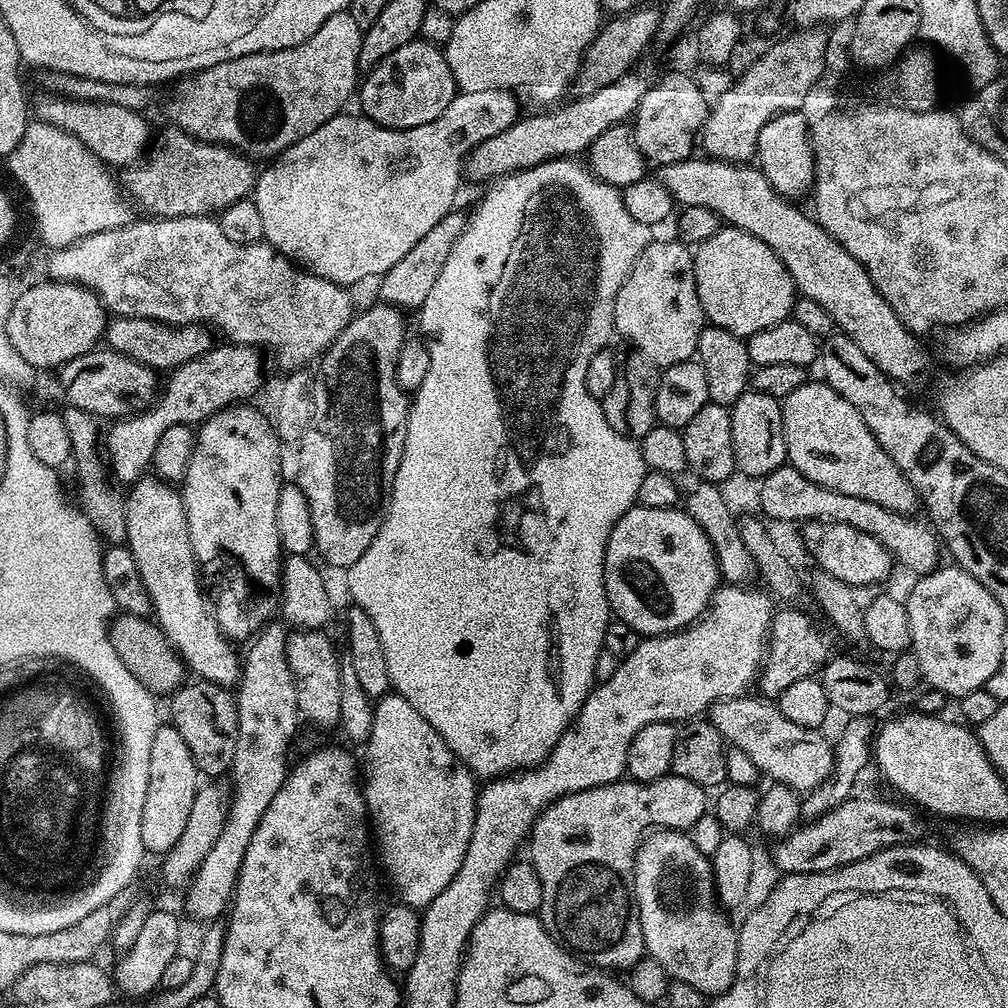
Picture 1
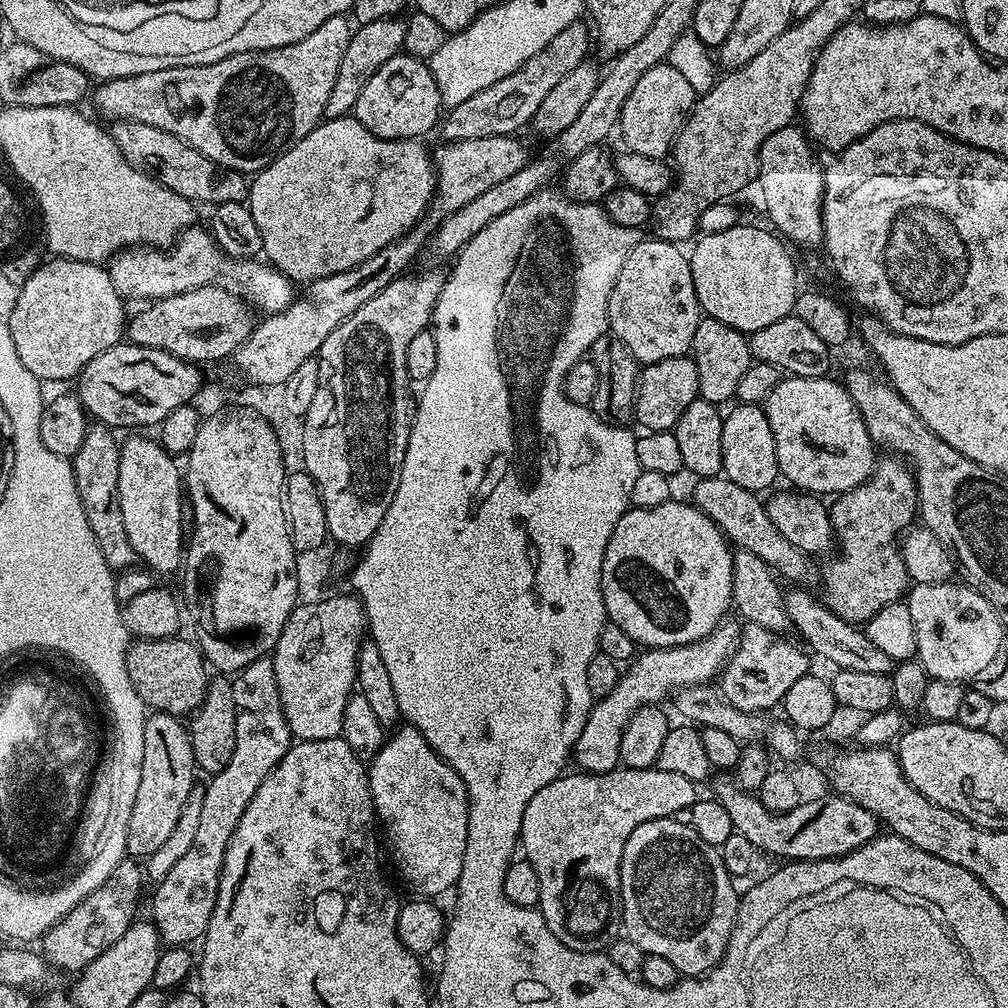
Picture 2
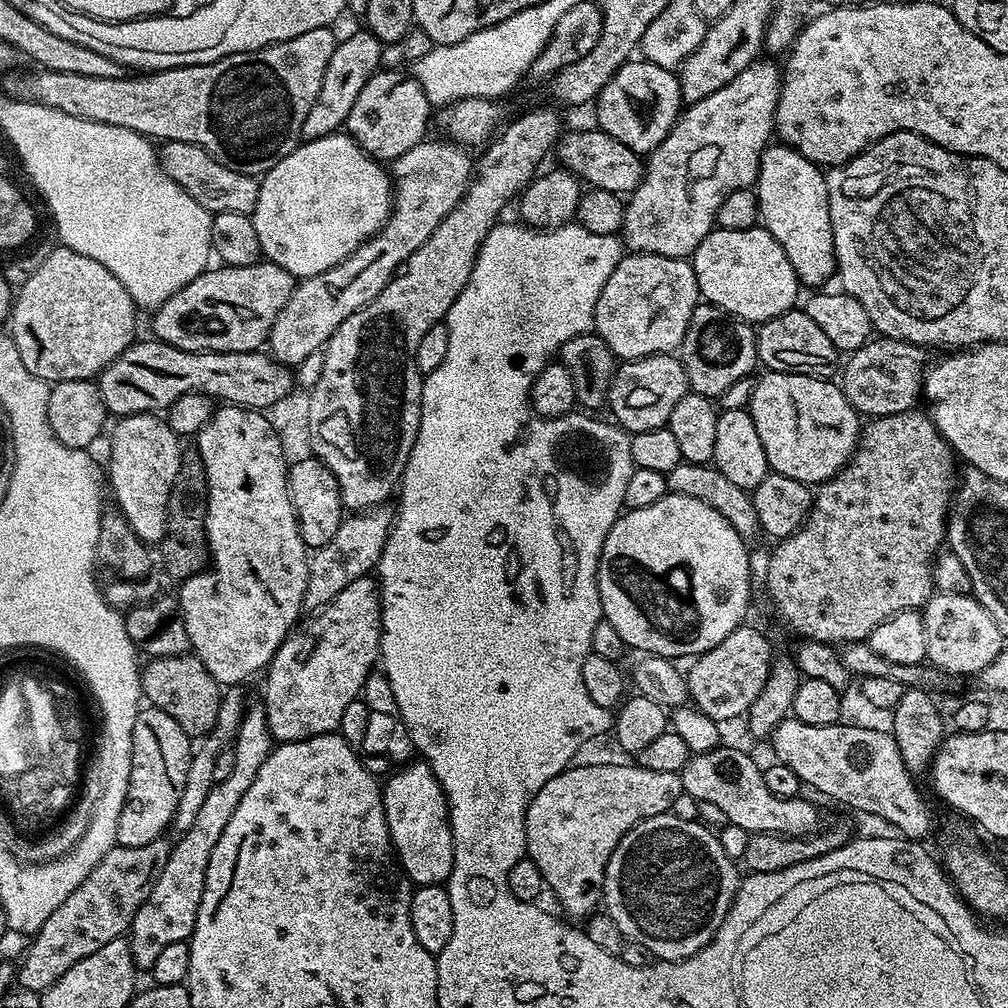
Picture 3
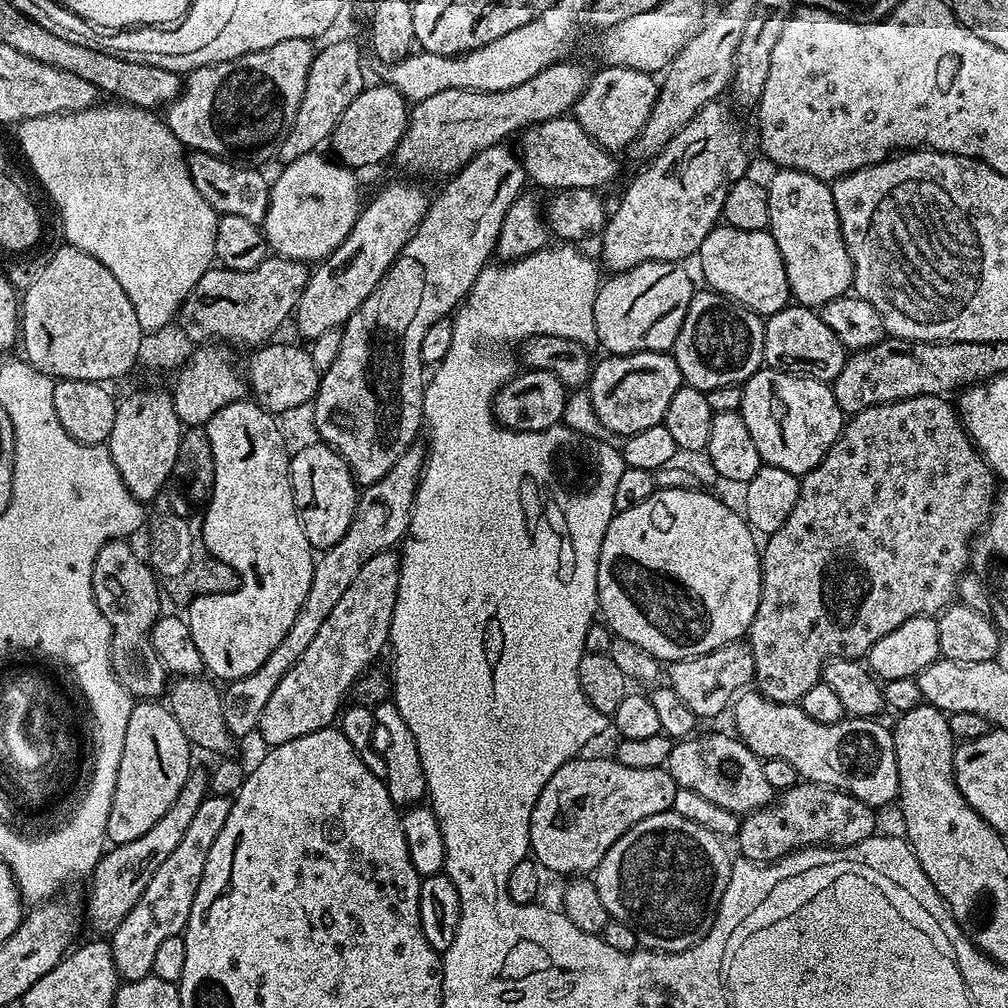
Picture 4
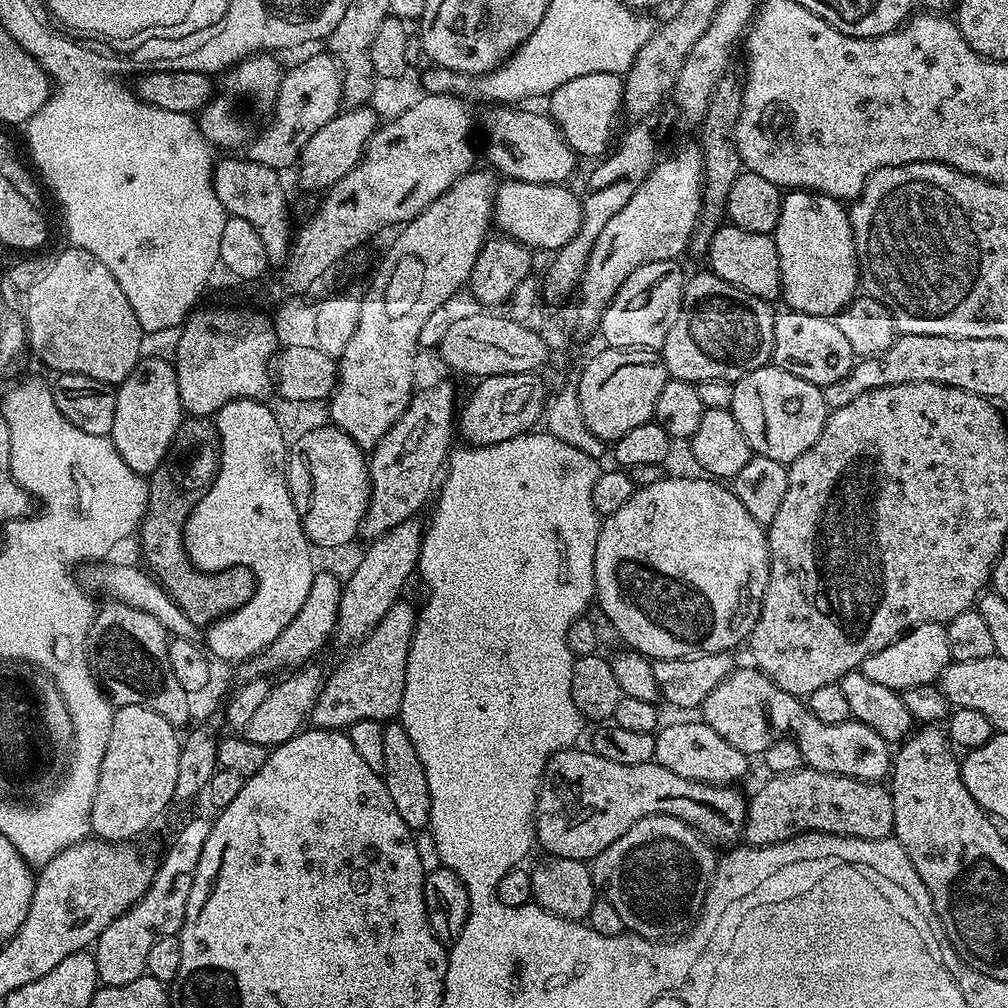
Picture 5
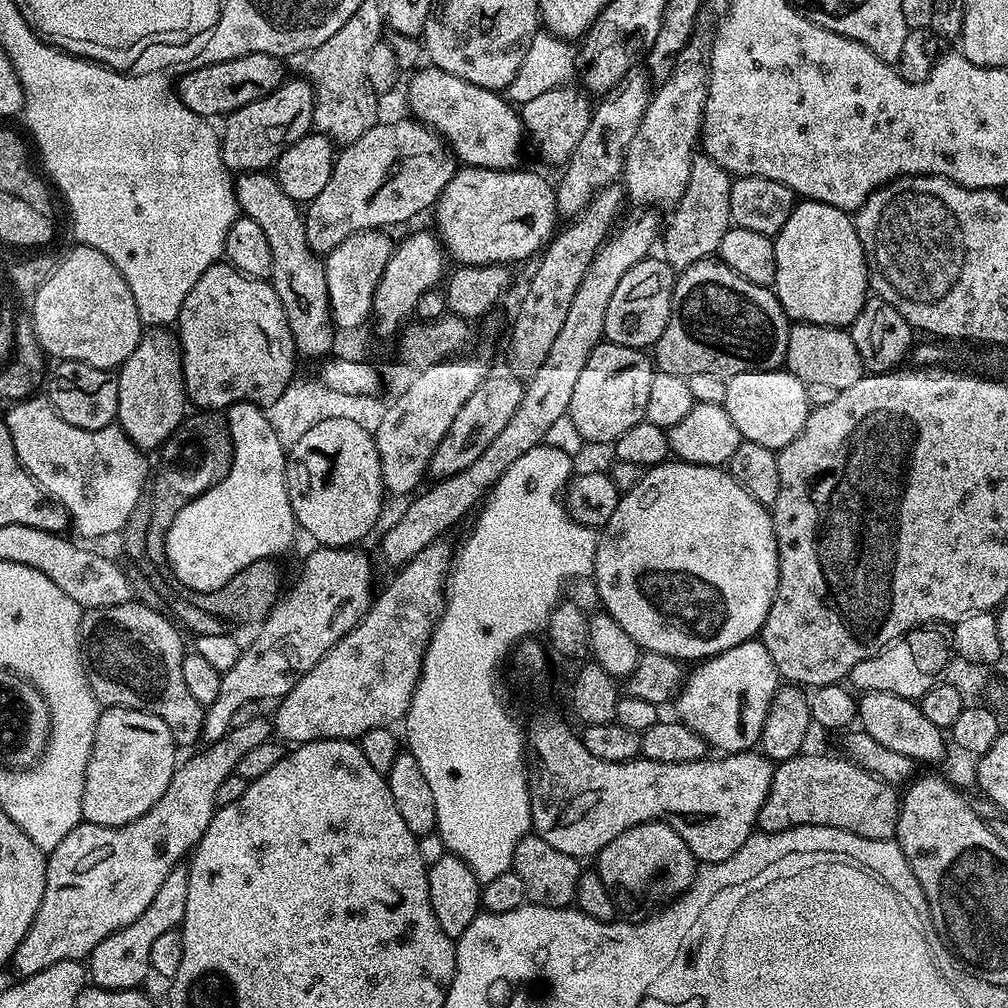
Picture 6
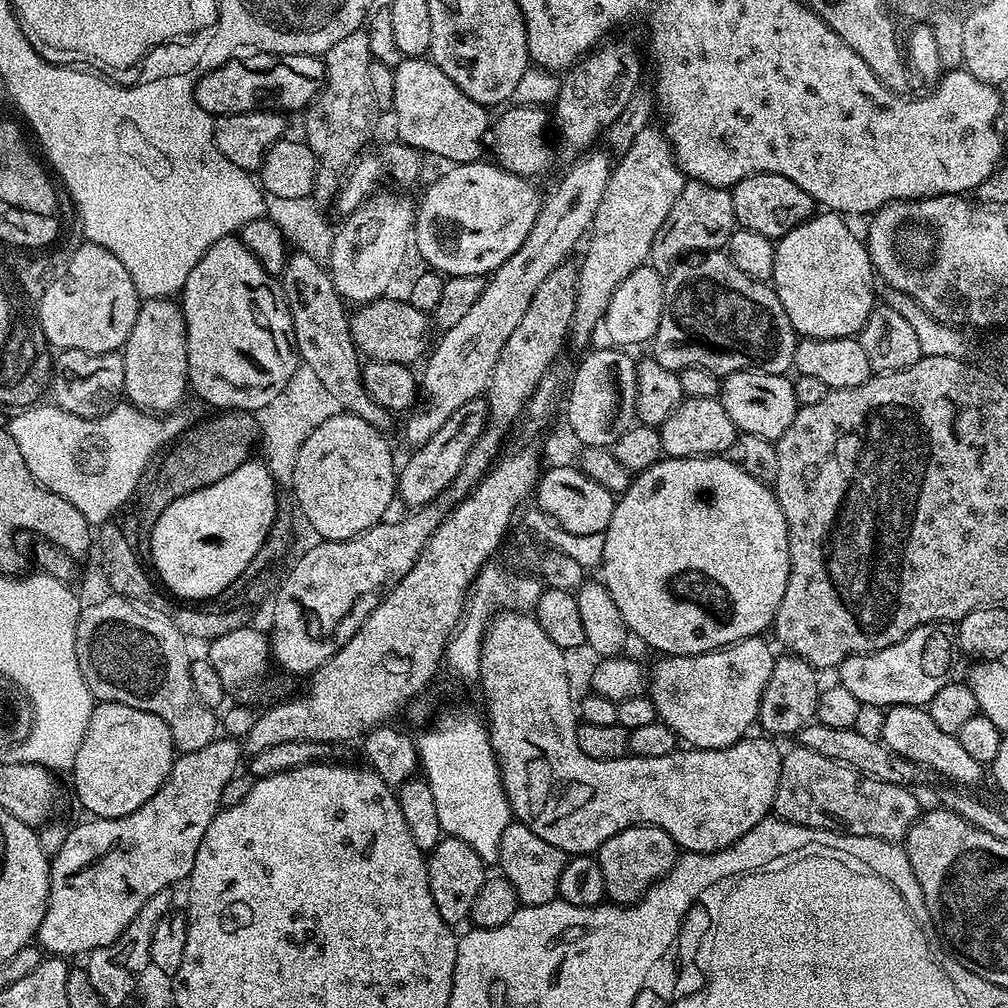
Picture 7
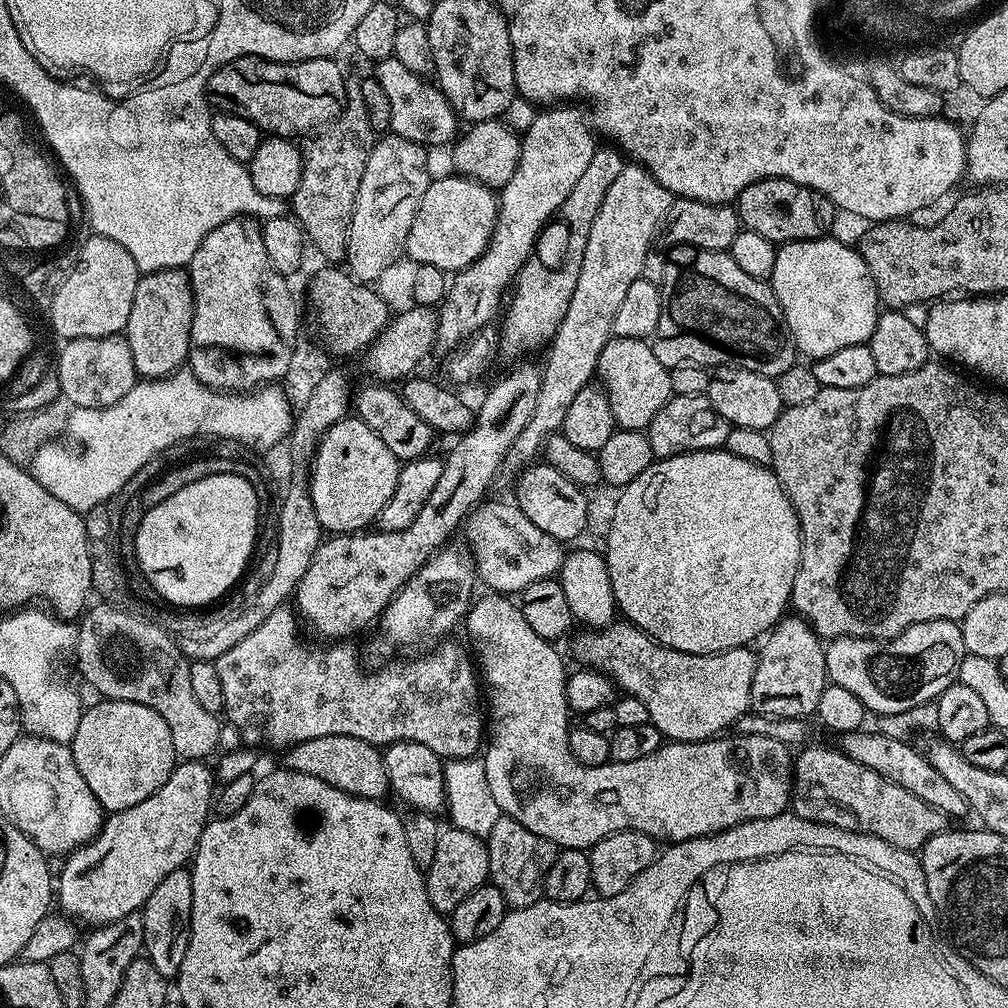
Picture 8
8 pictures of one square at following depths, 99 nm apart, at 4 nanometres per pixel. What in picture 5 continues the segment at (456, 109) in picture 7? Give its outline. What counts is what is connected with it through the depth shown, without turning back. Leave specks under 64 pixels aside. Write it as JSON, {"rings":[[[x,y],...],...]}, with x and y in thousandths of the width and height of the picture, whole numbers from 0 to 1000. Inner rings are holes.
{"rings":[[[488,105],[480,119],[484,134],[484,159],[497,176],[527,183],[560,183],[567,175],[573,156],[560,139],[548,116],[536,111],[523,111],[520,105]]]}

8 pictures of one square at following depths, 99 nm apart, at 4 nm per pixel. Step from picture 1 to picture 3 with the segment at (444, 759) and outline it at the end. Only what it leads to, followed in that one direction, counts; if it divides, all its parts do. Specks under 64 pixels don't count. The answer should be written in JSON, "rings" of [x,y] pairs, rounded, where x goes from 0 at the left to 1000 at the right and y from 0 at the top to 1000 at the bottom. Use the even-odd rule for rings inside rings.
{"rings":[[[405,756],[379,778],[383,819],[391,848],[410,878],[439,878],[450,859],[448,820],[444,814],[444,797],[438,780],[424,756]]]}

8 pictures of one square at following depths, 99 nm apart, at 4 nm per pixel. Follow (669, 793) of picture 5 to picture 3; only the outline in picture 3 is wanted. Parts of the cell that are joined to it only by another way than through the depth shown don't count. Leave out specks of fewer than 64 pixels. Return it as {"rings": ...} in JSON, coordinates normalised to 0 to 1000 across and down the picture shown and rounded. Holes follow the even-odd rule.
{"rings":[[[630,756],[574,758],[561,762],[534,784],[520,814],[522,849],[538,863],[543,884],[552,888],[561,910],[582,911],[596,896],[599,860],[615,832],[635,813],[658,810],[666,803],[669,770],[641,764]]]}

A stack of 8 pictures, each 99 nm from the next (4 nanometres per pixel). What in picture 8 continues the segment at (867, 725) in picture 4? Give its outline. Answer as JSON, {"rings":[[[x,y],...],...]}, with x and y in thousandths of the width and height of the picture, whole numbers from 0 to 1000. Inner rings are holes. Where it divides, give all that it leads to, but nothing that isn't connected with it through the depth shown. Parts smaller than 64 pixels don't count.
{"rings":[[[608,617],[602,623],[576,626],[571,635],[571,651],[576,660],[600,667],[616,688],[631,690],[643,705],[643,717],[655,725],[656,731],[677,738],[693,738],[695,734],[713,731],[729,719],[733,710],[743,705],[751,648],[745,642],[725,643],[719,647],[685,649],[654,639],[635,623],[622,617]]]}

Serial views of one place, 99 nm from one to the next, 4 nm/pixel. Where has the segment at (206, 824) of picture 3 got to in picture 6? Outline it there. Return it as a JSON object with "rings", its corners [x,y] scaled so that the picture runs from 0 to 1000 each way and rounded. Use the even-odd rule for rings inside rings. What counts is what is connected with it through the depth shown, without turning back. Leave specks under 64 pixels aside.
{"rings":[[[180,859],[169,863],[165,875],[153,887],[153,895],[129,915],[129,919],[121,919],[109,931],[97,935],[93,938],[91,947],[86,949],[85,960],[89,965],[89,972],[96,980],[134,980],[138,981],[139,976],[146,968],[149,968],[149,938],[159,928],[166,925],[174,925],[182,918],[185,907],[185,886],[188,883],[188,871],[186,860]]]}

